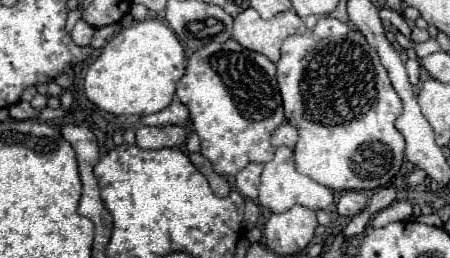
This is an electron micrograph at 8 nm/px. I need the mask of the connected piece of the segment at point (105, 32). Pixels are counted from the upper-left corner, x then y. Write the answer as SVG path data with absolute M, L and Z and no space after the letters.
M114 23L114 25L106 25L106 27L100 27L100 29L96 29L96 33L94 33L94 37L92 37L92 47L94 49L100 49L114 33L118 33L120 31L120 23Z

